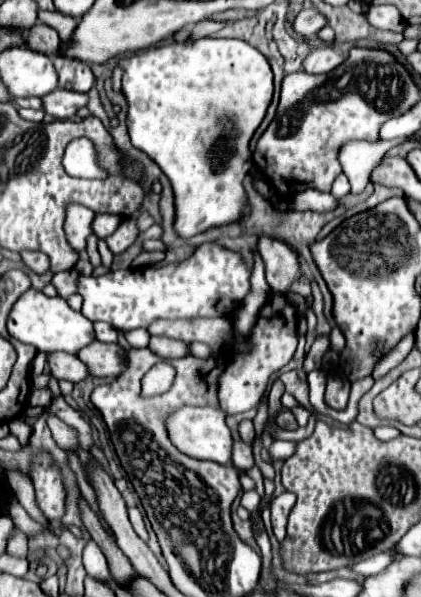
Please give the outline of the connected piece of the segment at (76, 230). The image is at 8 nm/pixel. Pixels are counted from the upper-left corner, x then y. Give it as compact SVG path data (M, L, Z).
M69 203L69 209L65 209L65 235L69 239L69 245L81 253L85 249L87 237L93 233L91 231L91 221L95 213L89 207L83 205L73 205Z

